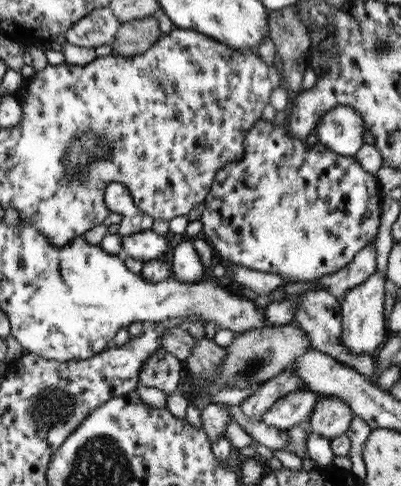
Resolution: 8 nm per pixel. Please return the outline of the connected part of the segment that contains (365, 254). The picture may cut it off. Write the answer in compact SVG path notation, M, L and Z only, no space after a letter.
M375 244L365 245L353 261L343 269L325 275L318 279L325 290L330 291L336 298L342 298L347 291L361 285L376 270L376 247Z

